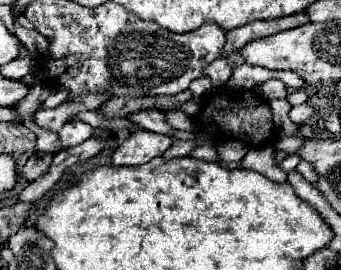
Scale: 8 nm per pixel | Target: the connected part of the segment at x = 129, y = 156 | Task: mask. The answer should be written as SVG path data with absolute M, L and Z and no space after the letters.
M136 131L132 133L112 155L114 165L144 165L154 157L160 157L172 139L168 135L152 133L152 131Z

